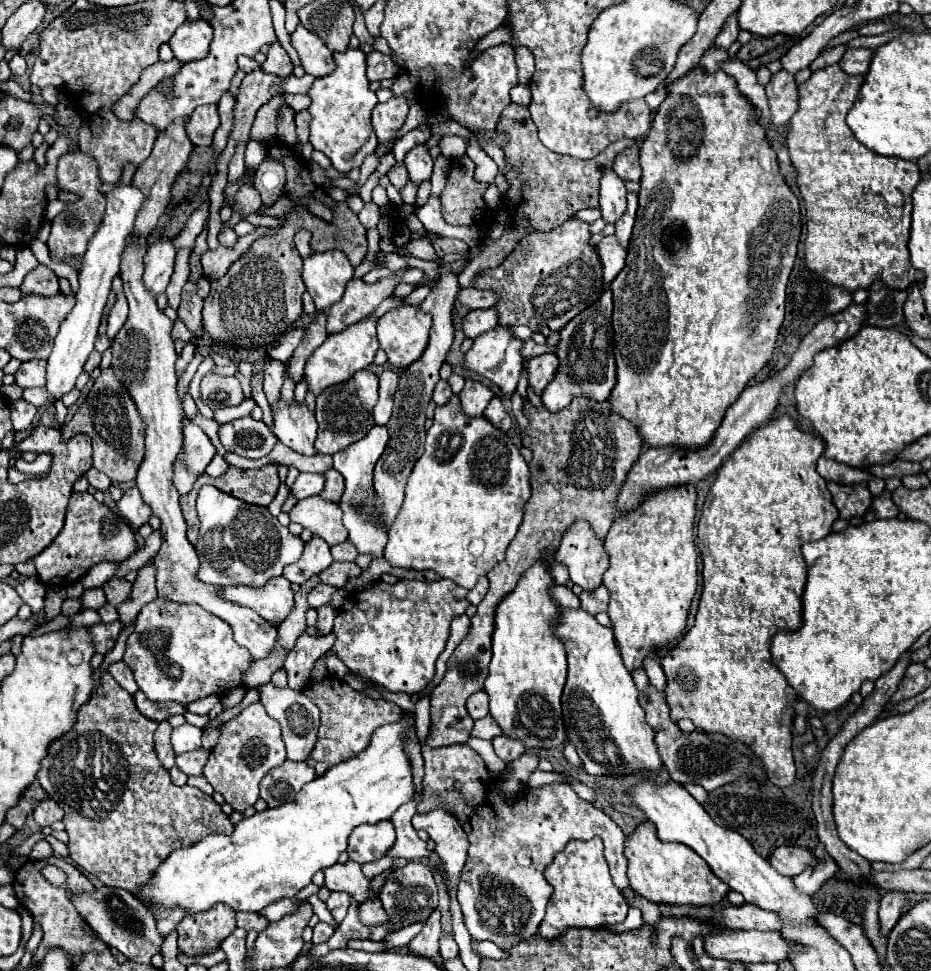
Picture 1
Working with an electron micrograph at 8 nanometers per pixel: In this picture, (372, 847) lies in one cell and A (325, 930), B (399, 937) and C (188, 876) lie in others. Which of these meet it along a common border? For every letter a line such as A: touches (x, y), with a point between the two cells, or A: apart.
A: apart
B: apart
C: touches (360, 825)

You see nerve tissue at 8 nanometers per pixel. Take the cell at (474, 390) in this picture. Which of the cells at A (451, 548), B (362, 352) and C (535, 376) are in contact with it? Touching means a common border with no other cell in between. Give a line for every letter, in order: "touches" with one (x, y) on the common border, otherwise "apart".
A: touches (464, 411)
B: apart
C: apart

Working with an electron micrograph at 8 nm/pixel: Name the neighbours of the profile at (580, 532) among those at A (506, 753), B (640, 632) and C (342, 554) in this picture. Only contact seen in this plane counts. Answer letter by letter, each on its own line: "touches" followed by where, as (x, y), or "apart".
A: apart
B: touches (608, 560)
C: apart

